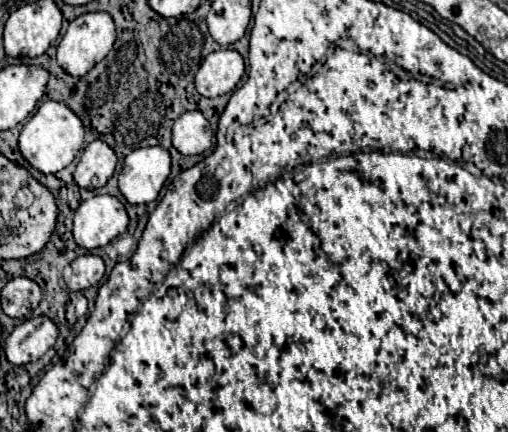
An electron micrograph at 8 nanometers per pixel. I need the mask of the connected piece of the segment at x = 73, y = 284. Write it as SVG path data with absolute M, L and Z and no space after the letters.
M96 254L78 256L72 264L72 278L68 280L68 288L78 292L90 286L96 286L104 278L104 260Z

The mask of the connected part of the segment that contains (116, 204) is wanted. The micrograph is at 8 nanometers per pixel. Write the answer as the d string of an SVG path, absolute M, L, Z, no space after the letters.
M108 194L84 200L74 216L74 240L86 250L106 246L128 228L126 206Z

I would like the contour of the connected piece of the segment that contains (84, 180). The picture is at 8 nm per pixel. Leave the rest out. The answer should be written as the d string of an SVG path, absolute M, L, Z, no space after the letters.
M94 140L84 148L80 162L76 164L74 180L80 188L86 188L86 190L100 188L114 174L116 162L118 162L116 152L106 142Z

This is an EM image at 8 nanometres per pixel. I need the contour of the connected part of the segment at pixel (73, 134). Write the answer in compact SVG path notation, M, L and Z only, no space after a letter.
M46 100L22 128L18 146L30 166L38 168L44 174L56 174L58 170L66 168L76 158L78 150L84 146L84 124L66 104Z

